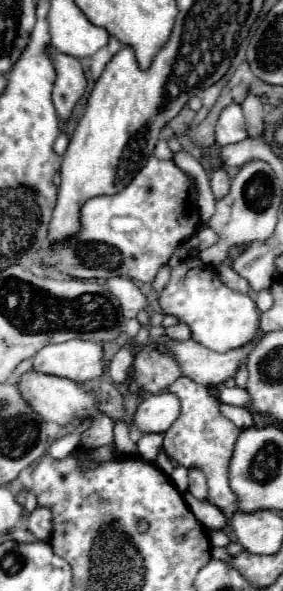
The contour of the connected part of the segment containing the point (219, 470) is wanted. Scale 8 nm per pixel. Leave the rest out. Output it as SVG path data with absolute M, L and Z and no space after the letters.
M178 377L176 383L172 383L172 387L168 387L166 391L172 391L180 397L182 411L174 425L166 431L162 449L178 465L200 467L208 479L208 499L212 499L212 503L230 513L236 507L236 495L232 495L232 489L228 487L228 463L240 429L230 419L220 415L218 399L210 397L204 385L198 385L188 377Z

